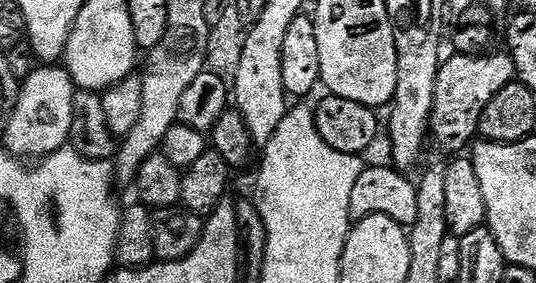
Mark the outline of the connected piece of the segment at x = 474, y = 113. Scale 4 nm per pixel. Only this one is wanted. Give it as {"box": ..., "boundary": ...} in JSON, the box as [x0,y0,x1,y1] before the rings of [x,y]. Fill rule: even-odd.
{"box":[430,53,516,153],"boundary":[[[451,53],[439,65],[437,73],[437,93],[431,110],[430,134],[451,153],[463,153],[476,142],[479,135],[481,113],[485,105],[505,89],[505,85],[516,82],[515,66],[506,53],[486,55],[461,55]],[[467,147],[467,148],[466,148]],[[465,150],[465,151],[463,151]]]}

